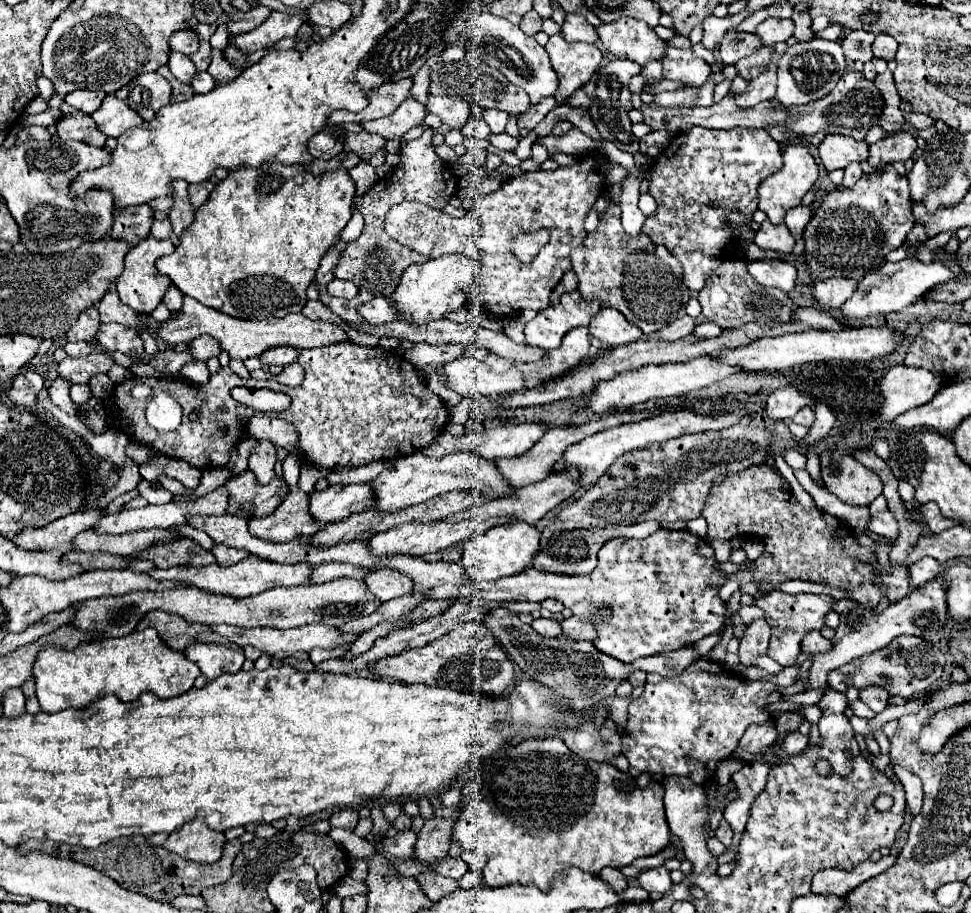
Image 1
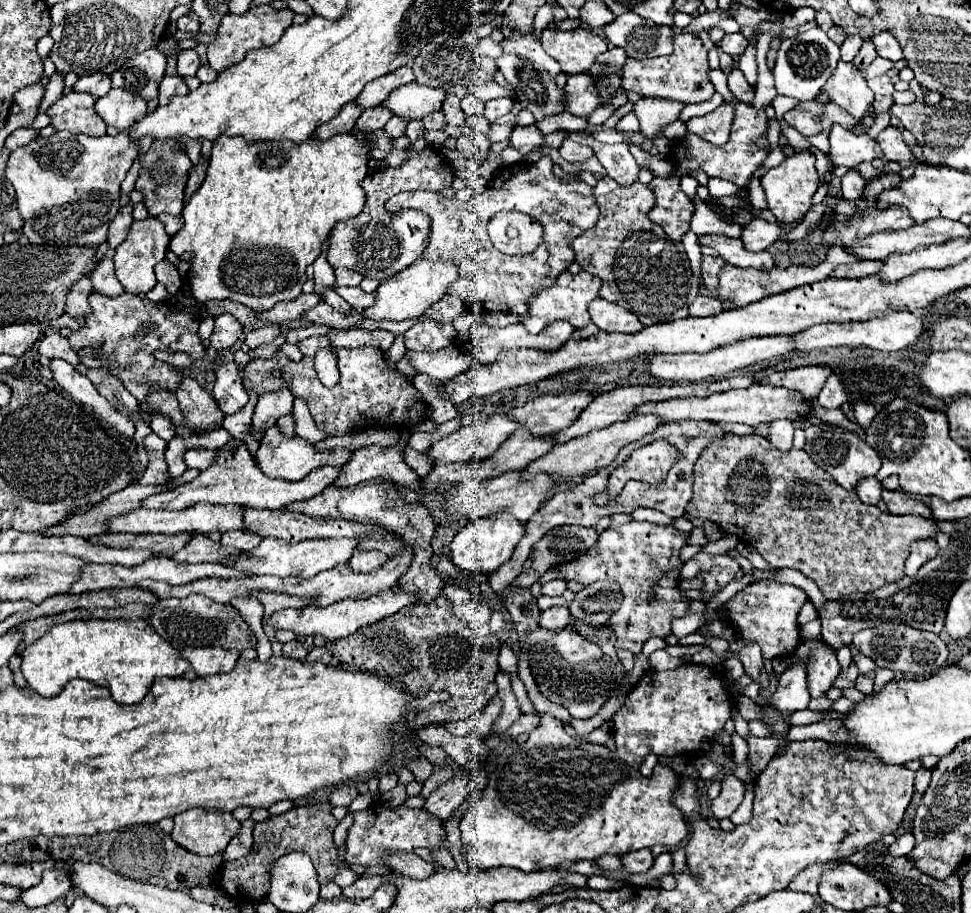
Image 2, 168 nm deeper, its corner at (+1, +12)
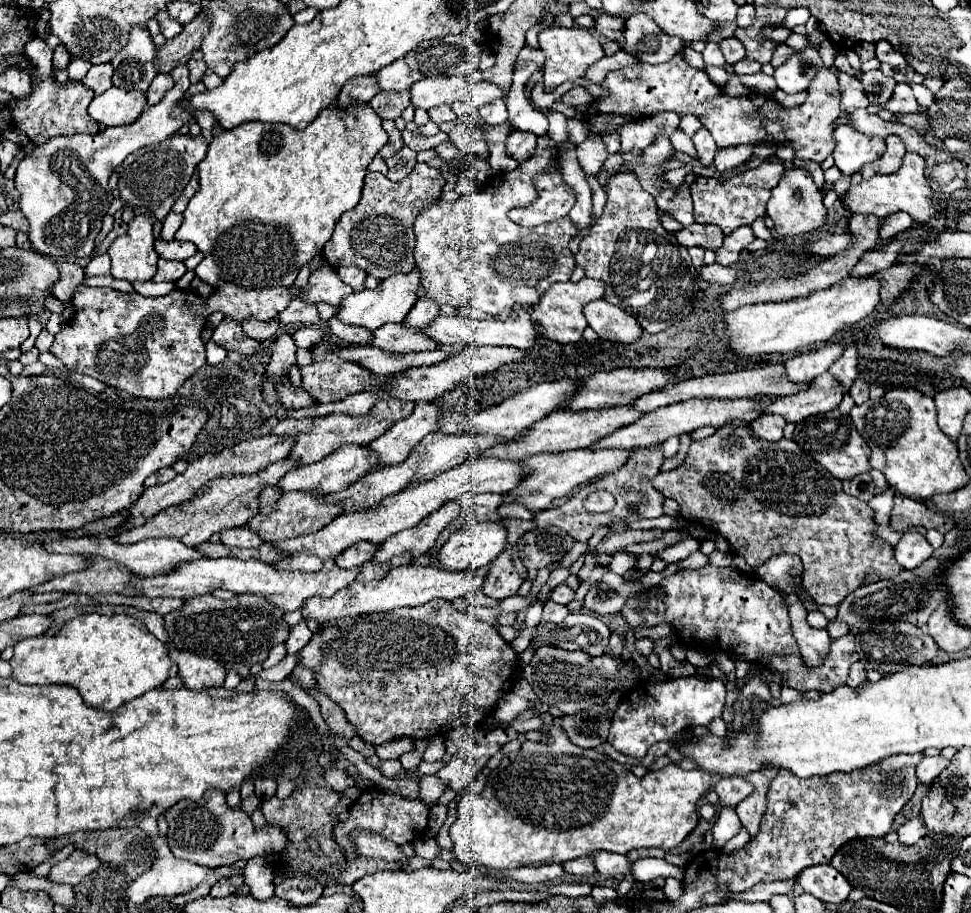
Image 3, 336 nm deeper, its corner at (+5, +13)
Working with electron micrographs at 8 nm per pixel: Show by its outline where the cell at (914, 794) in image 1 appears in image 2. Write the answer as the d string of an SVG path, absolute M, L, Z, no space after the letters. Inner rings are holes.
M919 768L917 776L915 776L915 790L917 792L925 792L931 780L931 770L929 768Z

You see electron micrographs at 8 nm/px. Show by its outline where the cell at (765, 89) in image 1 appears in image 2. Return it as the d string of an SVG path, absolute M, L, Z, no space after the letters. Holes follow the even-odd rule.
M721 104L715 112L709 112L699 118L691 118L687 122L687 130L691 134L697 134L699 138L711 142L713 146L723 146L729 138L733 122L733 106Z

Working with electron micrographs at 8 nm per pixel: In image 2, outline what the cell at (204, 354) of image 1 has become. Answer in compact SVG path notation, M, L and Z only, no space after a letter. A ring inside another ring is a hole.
M221 314L215 318L215 330L211 334L211 346L219 352L235 346L243 334L243 324L231 316L231 314Z

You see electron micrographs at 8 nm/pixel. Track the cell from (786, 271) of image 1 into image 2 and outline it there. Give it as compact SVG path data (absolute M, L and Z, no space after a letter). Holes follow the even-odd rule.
M703 234L697 238L699 246L709 246L715 248L721 258L733 266L739 268L765 268L771 270L773 264L773 256L769 252L759 252L759 254L751 254L747 250L743 250L743 244L739 238L729 238L725 234Z

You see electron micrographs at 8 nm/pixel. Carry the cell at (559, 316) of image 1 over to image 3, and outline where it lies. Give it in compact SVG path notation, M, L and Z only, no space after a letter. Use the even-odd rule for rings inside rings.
M583 277L579 283L573 283L573 281L555 283L533 305L531 319L541 325L541 335L547 337L547 339L551 339L551 341L559 341L559 343L575 343L575 341L581 341L583 329L587 327L587 321L585 321L585 315L583 315L583 307L589 301L601 299L603 293L605 293L603 281L589 279L589 277Z

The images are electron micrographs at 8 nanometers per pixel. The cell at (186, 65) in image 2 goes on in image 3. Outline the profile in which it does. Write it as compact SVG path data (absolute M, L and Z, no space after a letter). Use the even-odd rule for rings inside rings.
M177 65L175 71L171 71L171 77L175 87L163 97L161 103L145 107L135 123L107 127L97 135L53 137L35 147L35 157L27 155L19 163L15 173L15 185L21 193L19 205L29 221L29 241L39 253L63 259L91 257L103 217L113 203L109 177L115 167L119 167L131 153L147 145L161 143L191 121L191 117L187 117L187 113L177 105L191 85L187 65Z

